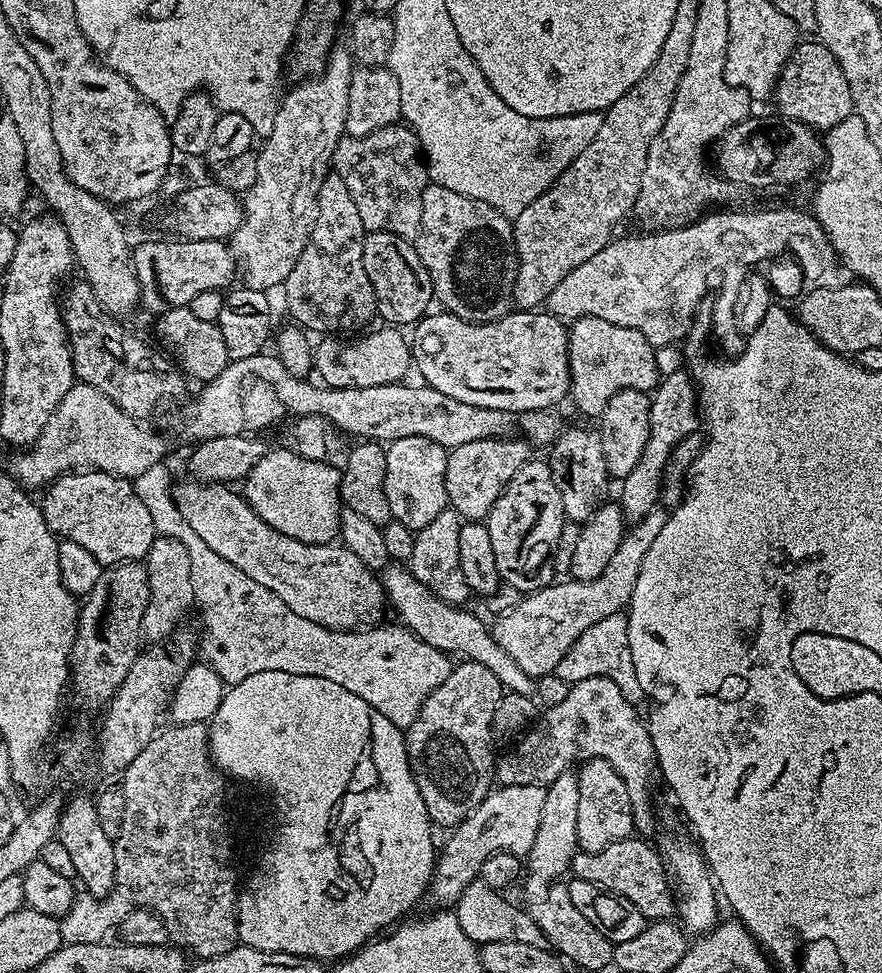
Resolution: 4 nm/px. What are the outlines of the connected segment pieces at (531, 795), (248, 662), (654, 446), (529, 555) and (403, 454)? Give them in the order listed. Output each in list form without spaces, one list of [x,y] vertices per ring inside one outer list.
[[[531,784],[530,786],[506,786],[501,788],[499,786],[493,787],[492,791],[489,792],[487,798],[470,813],[461,824],[457,824],[455,828],[451,829],[449,838],[445,844],[439,849],[436,857],[436,869],[432,872],[432,880],[428,884],[428,891],[426,893],[427,903],[432,903],[431,906],[436,910],[448,910],[456,905],[458,898],[462,894],[462,890],[466,890],[466,886],[470,886],[470,882],[474,882],[478,879],[480,871],[482,870],[482,862],[486,862],[486,858],[496,856],[499,852],[509,852],[511,856],[519,856],[521,858],[527,857],[530,846],[534,846],[534,838],[538,835],[538,824],[542,822],[542,802],[546,802],[546,794],[544,793],[545,785],[542,784]]]
[[[161,462],[150,466],[150,470],[142,470],[142,474],[132,480],[132,488],[142,501],[142,506],[146,506],[150,513],[157,533],[182,542],[182,546],[186,546],[186,554],[190,554],[190,582],[194,582],[194,604],[197,609],[200,607],[200,620],[204,623],[204,633],[200,640],[198,636],[198,648],[206,663],[216,671],[218,678],[222,678],[228,686],[250,678],[250,674],[266,674],[266,670],[326,678],[329,682],[350,690],[350,694],[358,694],[358,698],[362,698],[362,702],[370,702],[370,706],[374,706],[378,714],[386,714],[390,722],[407,730],[415,722],[429,694],[438,690],[438,686],[442,686],[442,682],[446,682],[452,672],[454,664],[449,653],[427,645],[411,629],[396,622],[381,622],[363,630],[343,632],[318,626],[318,622],[310,622],[310,618],[294,614],[294,610],[290,610],[290,606],[286,606],[286,602],[282,602],[278,594],[270,594],[270,590],[266,590],[266,586],[261,586],[259,582],[254,582],[254,578],[246,578],[246,574],[242,574],[238,566],[214,554],[214,550],[210,550],[210,546],[206,546],[206,542],[202,542],[202,538],[198,538],[198,534],[194,534],[190,526],[186,526],[172,497],[174,479],[172,480],[172,472],[166,465],[167,463]]]
[[[679,370],[665,375],[650,399],[650,438],[646,442],[646,450],[642,450],[642,458],[638,458],[638,466],[634,466],[630,475],[623,477],[621,484],[624,485],[618,497],[620,511],[628,522],[641,520],[651,508],[657,507],[664,467],[671,451],[678,442],[682,442],[682,438],[697,431],[702,424],[702,416],[698,411],[698,389],[687,371]]]
[[[529,458],[525,464],[518,466],[514,478],[510,478],[510,482],[504,485],[498,502],[494,502],[488,511],[486,523],[490,530],[490,542],[494,546],[494,558],[498,562],[498,574],[507,587],[516,589],[520,594],[527,594],[553,583],[556,576],[554,554],[562,538],[566,517],[562,510],[562,494],[558,494],[558,486],[554,486],[554,474],[547,459]]]
[[[415,436],[414,438],[398,438],[391,441],[386,448],[386,499],[390,502],[392,519],[402,522],[402,526],[418,530],[422,526],[430,526],[444,508],[449,507],[446,494],[446,462],[449,449],[438,446],[438,442],[430,442],[430,438]]]

